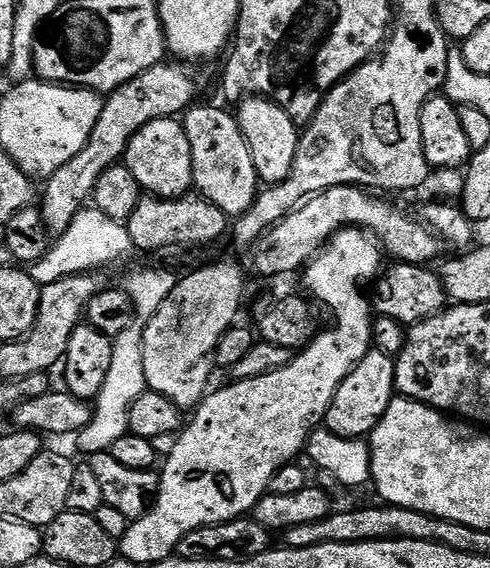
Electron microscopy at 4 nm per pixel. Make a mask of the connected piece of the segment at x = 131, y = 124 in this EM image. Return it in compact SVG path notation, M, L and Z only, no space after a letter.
M161 63L134 75L122 87L107 94L101 107L94 129L90 132L89 141L78 155L54 171L43 182L44 194L38 197L38 208L42 223L53 239L69 236L74 219L96 189L98 179L108 170L108 166L117 164L128 149L130 139L146 123L163 117L176 117L183 114L193 104L192 96L196 93L196 77L189 66L184 63Z

